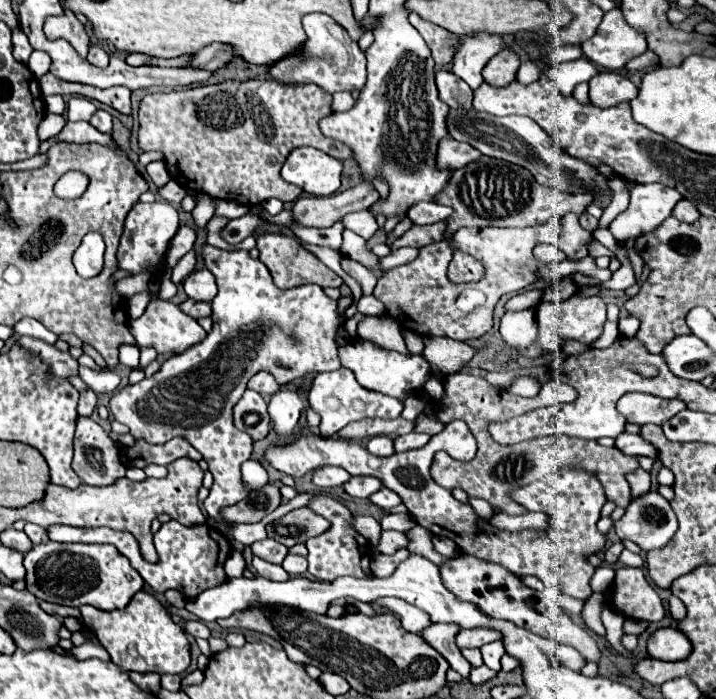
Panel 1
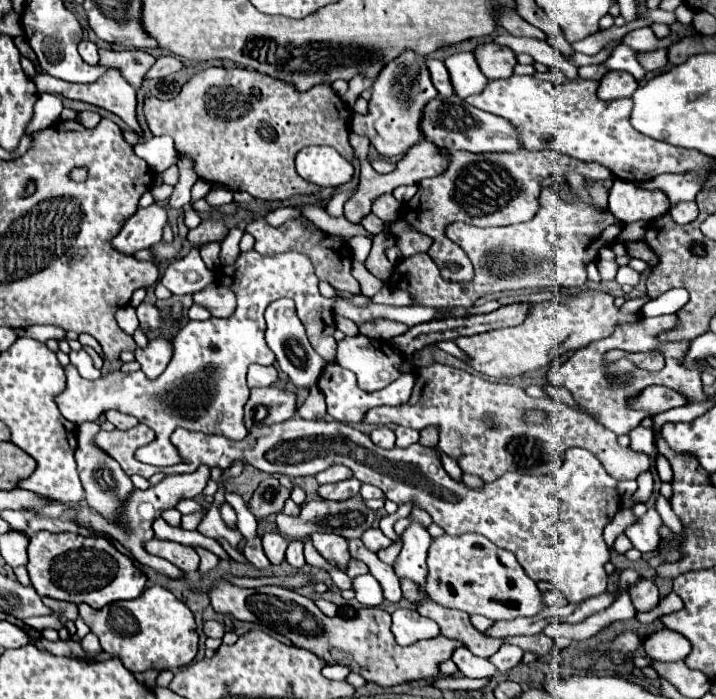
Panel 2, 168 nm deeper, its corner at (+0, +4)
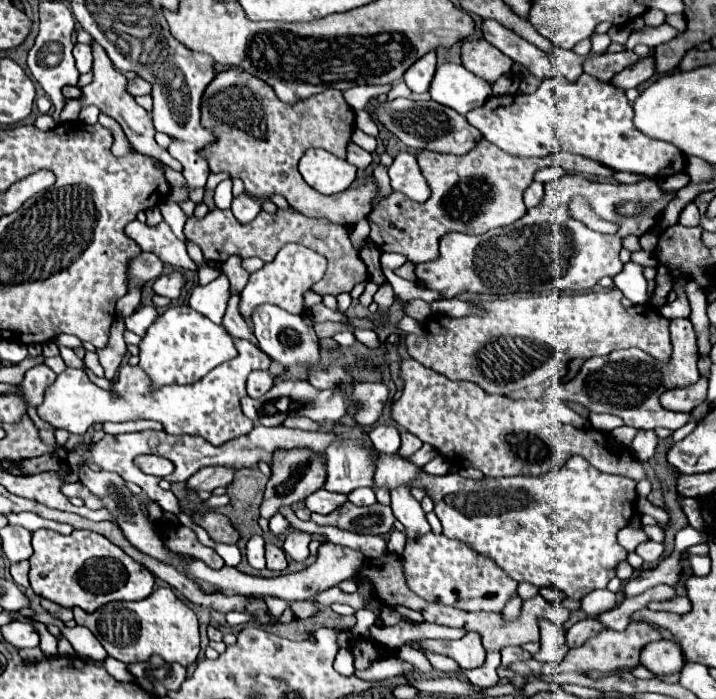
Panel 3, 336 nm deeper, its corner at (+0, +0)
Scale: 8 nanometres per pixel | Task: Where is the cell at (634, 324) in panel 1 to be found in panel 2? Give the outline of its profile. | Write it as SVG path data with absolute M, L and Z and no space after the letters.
M673 288L659 298L647 302L641 308L641 316L661 316L661 314L675 314L689 302L689 292L685 288Z

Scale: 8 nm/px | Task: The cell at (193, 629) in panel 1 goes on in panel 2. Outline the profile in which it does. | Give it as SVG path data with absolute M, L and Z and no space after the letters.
M211 620L211 622L205 622L205 624L203 624L203 632L205 632L205 636L209 636L209 638L223 638L225 626Z

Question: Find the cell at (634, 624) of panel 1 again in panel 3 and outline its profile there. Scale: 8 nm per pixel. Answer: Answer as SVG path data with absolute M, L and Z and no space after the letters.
M675 596L671 600L665 602L651 602L647 606L649 610L667 610L667 612L677 612L677 614L685 614L691 610L691 602L687 596Z

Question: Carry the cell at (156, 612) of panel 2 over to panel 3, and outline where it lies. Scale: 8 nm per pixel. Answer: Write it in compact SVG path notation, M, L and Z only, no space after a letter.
M157 588L149 598L139 602L109 602L93 614L73 608L75 622L89 628L103 644L109 656L125 662L147 662L151 656L161 656L165 662L179 662L189 666L199 654L199 622L191 608L181 602L171 588Z

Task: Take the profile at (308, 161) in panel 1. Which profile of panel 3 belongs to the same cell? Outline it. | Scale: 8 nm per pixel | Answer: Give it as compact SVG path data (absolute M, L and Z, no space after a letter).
M311 148L303 154L299 172L309 186L323 194L339 194L355 180L355 166L321 148Z

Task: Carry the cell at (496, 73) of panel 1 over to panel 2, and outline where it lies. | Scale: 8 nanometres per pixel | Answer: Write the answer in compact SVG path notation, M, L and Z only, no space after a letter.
M483 42L475 50L475 60L479 70L489 78L489 80L499 80L499 78L509 78L513 74L513 66L517 64L515 54L507 46L499 46L495 42Z

